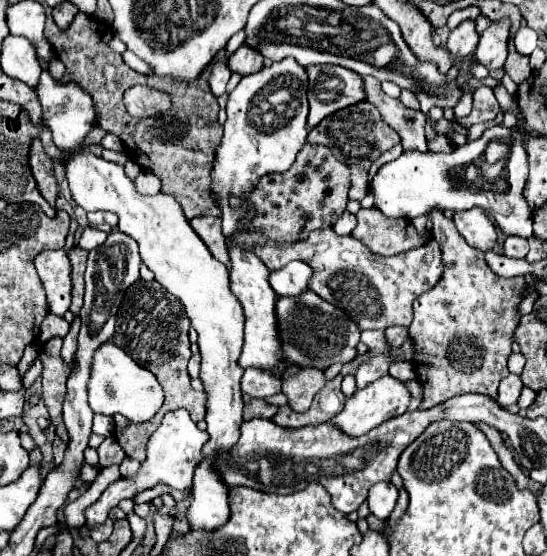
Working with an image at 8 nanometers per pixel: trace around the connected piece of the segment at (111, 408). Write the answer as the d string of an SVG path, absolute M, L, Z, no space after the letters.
M111 342L103 344L97 350L91 368L91 382L87 388L89 388L89 406L93 412L107 416L123 414L131 422L147 422L163 406L163 390L155 374L139 366L127 352L123 352Z

